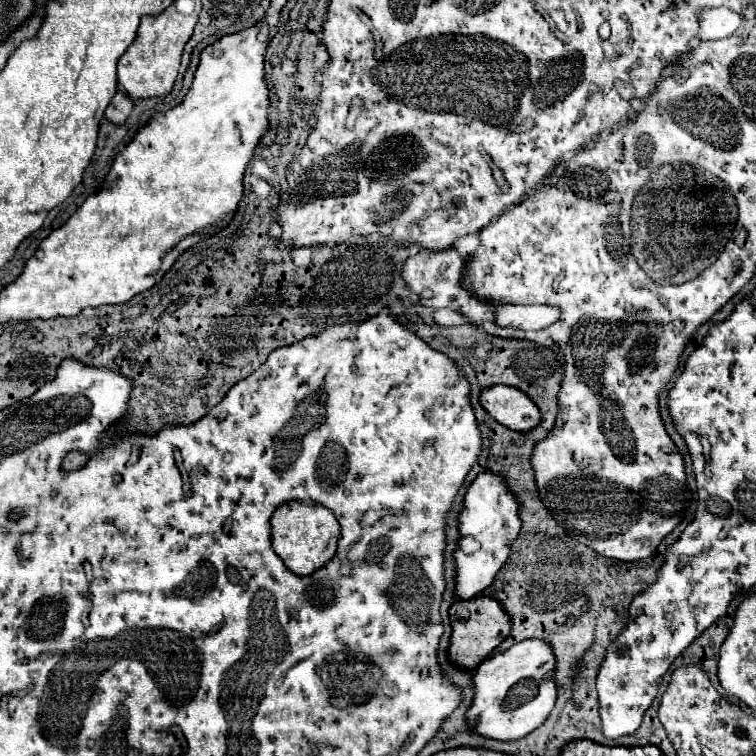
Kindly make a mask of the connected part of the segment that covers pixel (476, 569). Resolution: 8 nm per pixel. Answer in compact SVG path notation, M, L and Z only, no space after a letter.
M490 472L478 474L478 478L470 484L466 496L464 496L464 508L458 514L458 532L460 536L472 536L482 546L478 552L466 556L462 552L454 552L454 580L456 590L454 596L458 600L470 600L476 598L484 588L488 588L494 580L494 574L504 566L510 546L520 530L520 518L518 518L518 500L506 490L506 484L500 478L494 478Z

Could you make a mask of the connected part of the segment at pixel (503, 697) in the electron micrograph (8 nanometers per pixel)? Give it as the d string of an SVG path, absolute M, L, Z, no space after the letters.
M526 640L510 646L506 652L496 654L480 662L474 672L472 672L472 682L474 682L474 698L470 708L466 710L466 724L468 728L484 738L494 738L494 740L520 740L532 730L536 730L550 714L556 702L556 684L554 684L554 654L550 646L542 640Z

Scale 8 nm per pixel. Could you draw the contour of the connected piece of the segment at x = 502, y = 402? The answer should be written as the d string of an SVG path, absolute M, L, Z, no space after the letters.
M512 386L484 388L480 392L480 404L496 422L516 432L532 430L540 422L538 406Z

